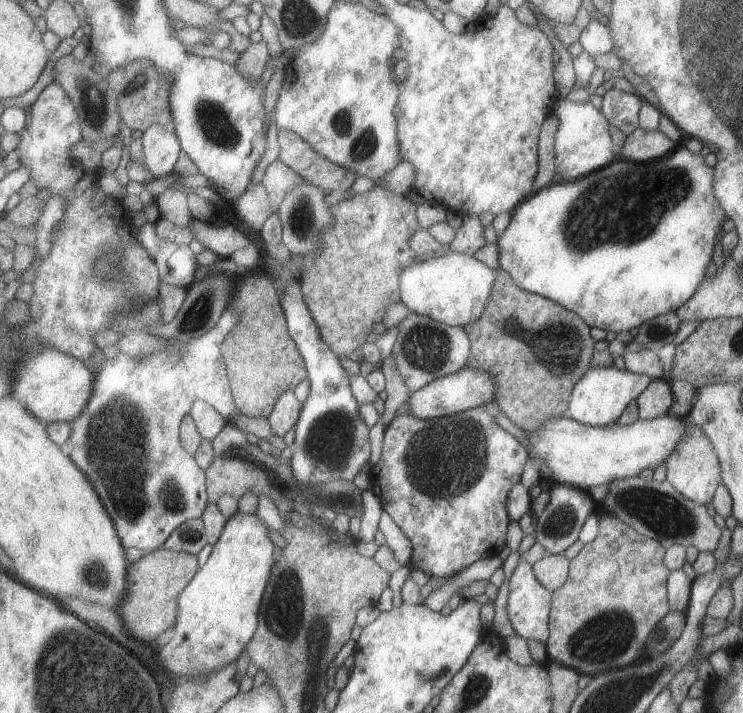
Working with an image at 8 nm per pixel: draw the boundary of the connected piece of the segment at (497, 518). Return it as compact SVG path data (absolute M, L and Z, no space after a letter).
M488 407L472 408L466 412L451 414L444 418L426 419L418 418L411 413L398 415L394 422L388 427L385 433L385 444L381 461L372 468L370 480L372 481L372 489L384 501L385 510L394 517L394 520L402 527L402 530L412 540L414 544L414 558L412 558L413 569L422 570L430 576L440 576L444 578L456 574L463 568L477 562L477 560L492 558L493 556L503 556L507 551L506 533L510 524L509 511L506 504L509 500L509 492L513 490L513 486L520 482L522 472L526 461L529 460L526 447L520 443L516 437L504 430L496 423L491 409Z

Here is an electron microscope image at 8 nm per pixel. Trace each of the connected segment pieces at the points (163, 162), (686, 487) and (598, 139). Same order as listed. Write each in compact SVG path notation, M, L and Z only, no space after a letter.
M154 124L152 128L145 131L142 138L145 142L147 166L153 173L153 181L157 182L162 176L177 172L176 165L180 162L182 151L185 150L177 131L172 131L163 124Z
M688 415L683 419L686 422L686 430L684 430L684 436L678 442L676 450L668 456L665 462L667 470L666 480L682 496L686 496L686 498L698 504L707 505L709 502L712 502L718 485L723 482L719 458L716 456L714 445L702 428L691 422Z
M558 99L552 112L559 118L555 133L555 167L557 178L564 181L575 181L587 174L612 164L617 159L616 151L609 132L608 119L590 100L574 102Z

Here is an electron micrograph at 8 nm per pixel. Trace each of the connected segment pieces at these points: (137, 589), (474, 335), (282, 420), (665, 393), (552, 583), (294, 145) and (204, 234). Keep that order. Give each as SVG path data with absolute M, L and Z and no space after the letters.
M162 549L145 552L143 557L130 565L130 590L120 606L126 628L142 642L154 642L158 646L172 633L180 618L180 597L194 582L201 571L198 554Z
M498 272L484 314L474 324L466 324L464 327L471 342L467 366L484 370L490 376L494 376L494 388L497 389L497 395L494 396L495 406L516 426L532 434L540 430L542 424L550 418L568 416L569 400L574 385L593 366L591 358L596 351L596 341L590 335L591 327L578 314L560 306L560 303L556 304L539 294L518 288L509 272Z
M288 390L280 396L278 404L270 418L272 428L278 436L285 437L296 428L304 412L305 403L296 396L296 390Z
M653 379L646 390L636 399L639 416L650 419L665 415L675 402L673 388L668 379Z
M563 553L548 555L533 564L534 576L551 593L566 584L569 575L570 560Z
M280 130L280 144L282 144L280 160L295 168L306 182L310 181L332 192L351 190L357 175L352 170L338 166L333 160L322 156L314 145L306 142L298 132Z
M194 219L192 226L196 238L206 244L206 248L214 250L224 259L230 259L238 250L252 246L254 239L235 225L214 226L204 221Z

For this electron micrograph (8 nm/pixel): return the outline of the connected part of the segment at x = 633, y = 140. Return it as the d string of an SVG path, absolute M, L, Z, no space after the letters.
M638 127L626 137L619 156L633 162L655 161L672 154L679 144L659 130L642 130Z

